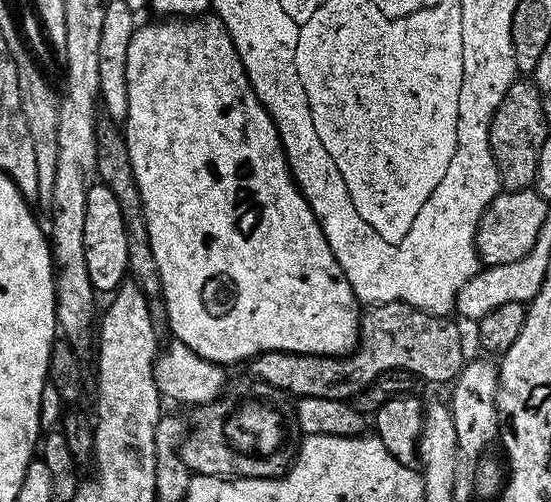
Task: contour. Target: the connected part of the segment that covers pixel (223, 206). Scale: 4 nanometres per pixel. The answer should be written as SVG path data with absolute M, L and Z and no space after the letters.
M170 17L165 21L154 21L151 27L139 26L134 32L132 41L128 45L128 61L126 62L126 88L128 89L128 109L124 120L124 134L128 147L128 157L131 158L132 173L135 175L136 185L139 187L141 218L146 219L148 237L151 241L152 255L156 261L156 267L159 269L160 279L162 281L162 299L165 303L164 319L170 322L170 331L177 342L188 345L200 357L204 357L210 363L227 365L226 363L238 363L241 359L250 361L257 355L262 355L266 351L299 351L305 355L349 355L351 351L357 348L360 342L360 332L362 329L363 312L360 310L360 304L348 277L340 269L332 249L322 232L322 226L318 224L318 218L314 216L314 210L308 205L308 201L302 196L302 190L298 188L294 181L294 176L290 173L290 165L286 157L286 148L282 145L282 139L278 135L278 126L274 123L266 106L262 104L258 94L254 91L252 80L246 76L246 70L242 67L238 59L238 52L234 50L234 40L230 38L229 31L225 24L217 17Z

